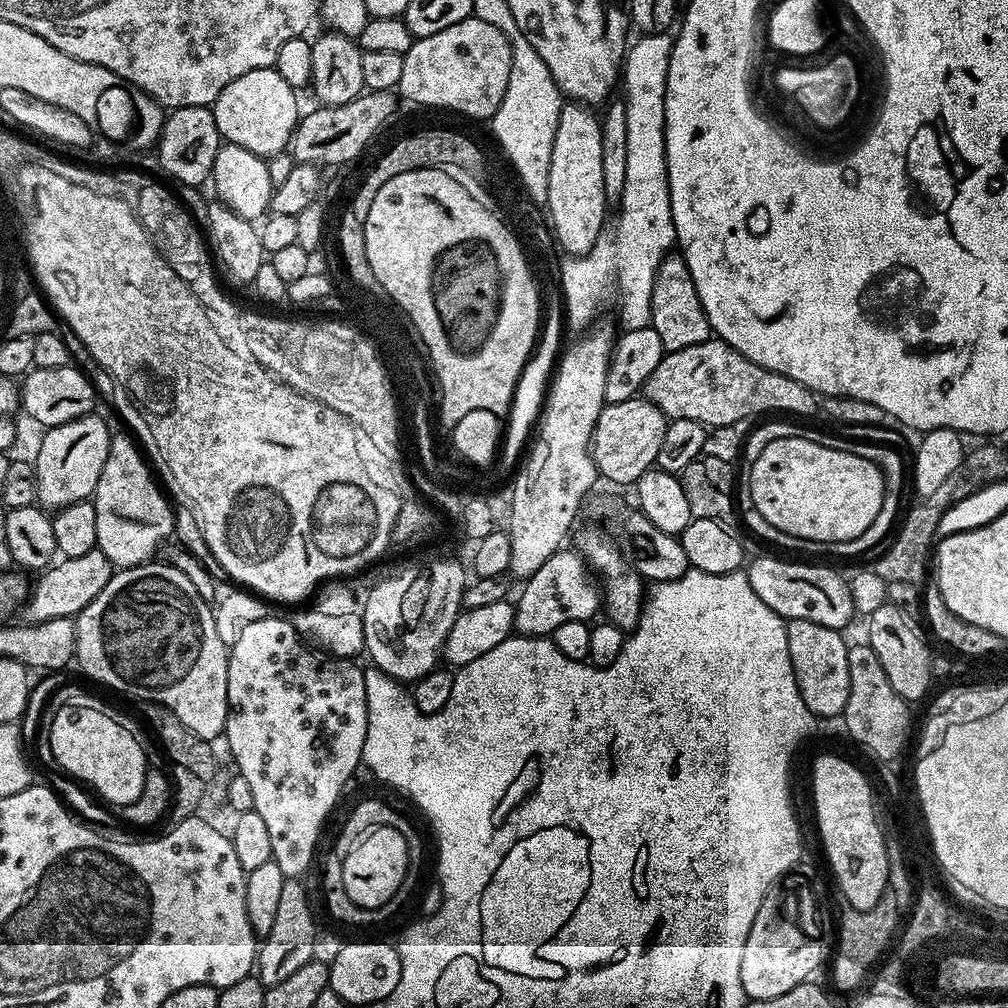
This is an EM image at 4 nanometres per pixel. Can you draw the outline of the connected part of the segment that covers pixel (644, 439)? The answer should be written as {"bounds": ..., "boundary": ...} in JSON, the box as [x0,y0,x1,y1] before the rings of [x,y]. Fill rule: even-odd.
{"bounds":[592,398,670,485],"boundary":[[[633,398],[621,404],[605,404],[592,431],[592,461],[597,473],[612,484],[635,485],[656,463],[662,438],[670,421],[649,400]]]}

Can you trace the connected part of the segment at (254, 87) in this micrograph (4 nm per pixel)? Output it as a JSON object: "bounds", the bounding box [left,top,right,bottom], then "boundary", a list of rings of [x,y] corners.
{"bounds":[211,67,302,158],"boundary":[[[275,67],[250,70],[250,74],[234,78],[230,86],[221,90],[211,110],[220,135],[227,143],[269,158],[285,151],[292,143],[292,133],[302,115],[302,108],[296,105],[296,96],[297,89],[290,87]]]}

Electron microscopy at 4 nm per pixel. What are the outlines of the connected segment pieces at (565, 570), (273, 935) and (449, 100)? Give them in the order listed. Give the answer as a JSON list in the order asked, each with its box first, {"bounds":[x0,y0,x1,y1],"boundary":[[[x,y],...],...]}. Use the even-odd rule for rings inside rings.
[{"bounds":[514,550,602,637],"boundary":[[[561,550],[546,558],[546,562],[542,562],[536,573],[527,577],[523,584],[520,597],[514,600],[515,631],[521,636],[551,637],[552,632],[562,626],[562,622],[591,621],[591,616],[602,608],[601,589],[587,562],[575,550]]]},{"bounds":[254,878,317,989],"boundary":[[[296,878],[285,879],[274,917],[274,926],[270,934],[263,937],[258,948],[254,972],[263,982],[265,989],[274,987],[278,982],[286,982],[286,978],[293,977],[298,970],[302,970],[302,966],[306,966],[317,955],[316,920],[312,917],[308,896],[300,883],[301,881]]]},{"bounds":[398,15,512,121],"boundary":[[[471,15],[454,26],[446,26],[446,30],[438,30],[438,34],[413,39],[410,50],[404,53],[403,58],[398,89],[401,97],[404,95],[406,99],[413,100],[416,104],[425,104],[428,108],[449,108],[452,112],[461,112],[464,116],[487,121],[498,110],[510,82],[512,41],[498,26],[482,22]]]}]

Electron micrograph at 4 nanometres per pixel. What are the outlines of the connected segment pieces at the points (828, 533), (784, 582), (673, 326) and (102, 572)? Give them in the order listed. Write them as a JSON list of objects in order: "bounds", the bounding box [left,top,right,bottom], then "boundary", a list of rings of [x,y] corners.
[{"bounds":[750,437,884,546],"boundary":[[[805,437],[778,438],[770,442],[750,466],[752,496],[756,496],[760,512],[764,512],[772,524],[780,524],[780,528],[788,528],[788,532],[800,532],[800,536],[809,536],[827,546],[833,546],[839,540],[847,542],[851,536],[856,536],[856,532],[867,533],[884,511],[884,476],[877,464],[858,454],[834,450]]]},{"bounds":[746,556,854,630],"boundary":[[[760,556],[751,560],[747,561],[746,571],[750,586],[754,586],[754,594],[758,594],[758,598],[762,598],[762,602],[783,616],[785,621],[809,620],[827,628],[844,630],[854,617],[849,581],[843,580],[834,569],[823,568],[820,564],[791,564],[776,556]]]},{"bounds":[650,254,713,353],"boundary":[[[669,254],[658,266],[652,291],[652,323],[650,326],[658,330],[658,338],[662,338],[665,353],[677,352],[686,346],[706,342],[713,335],[710,322],[706,318],[706,310],[698,298],[694,278],[686,266],[683,255]]]},{"bounds":[22,547,113,624],"boundary":[[[97,547],[78,558],[53,563],[39,573],[40,581],[31,585],[28,598],[22,605],[23,619],[30,624],[41,624],[54,618],[75,618],[82,609],[90,606],[90,602],[94,602],[94,598],[98,598],[98,594],[102,594],[102,586],[110,582],[113,571],[112,563]]]}]

